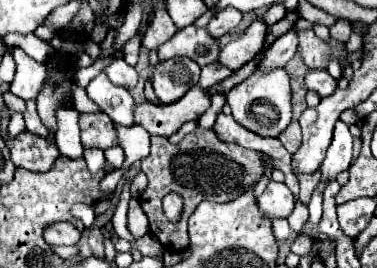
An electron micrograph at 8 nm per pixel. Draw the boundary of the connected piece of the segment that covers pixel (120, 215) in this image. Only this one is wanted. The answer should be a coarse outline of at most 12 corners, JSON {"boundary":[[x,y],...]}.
{"boundary":[[127,182],[119,195],[112,225],[119,238],[135,239],[127,228],[128,204],[132,198]]}

